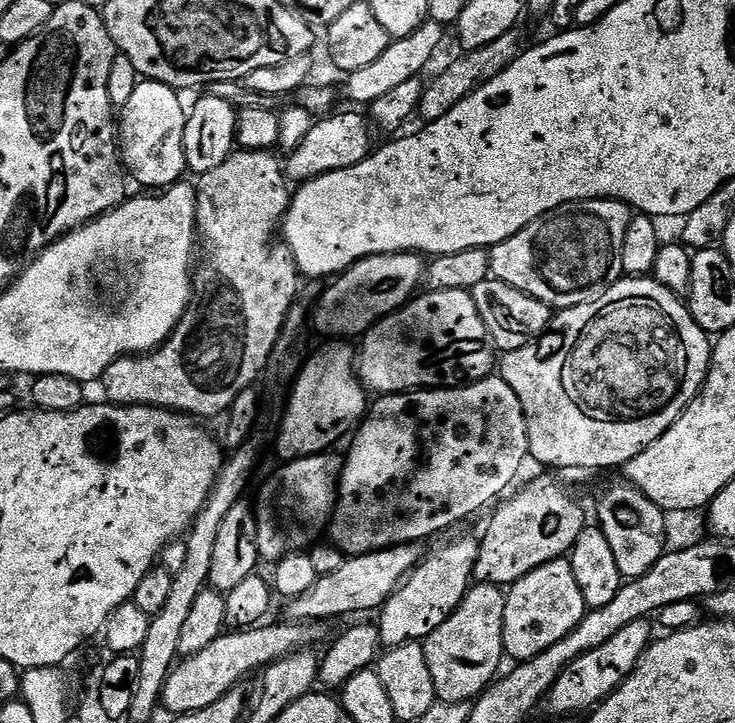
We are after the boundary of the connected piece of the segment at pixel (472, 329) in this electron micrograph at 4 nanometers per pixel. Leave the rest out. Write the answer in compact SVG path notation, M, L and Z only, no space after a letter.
M431 290L425 291L425 296L423 294L417 295L415 298L408 301L404 307L399 308L396 312L393 312L390 316L385 316L384 319L379 320L377 324L373 324L367 332L363 333L362 341L364 340L364 345L361 346L360 352L358 348L358 375L367 391L372 394L399 394L401 392L411 392L413 390L427 390L430 388L459 388L466 384L476 384L480 380L484 380L486 377L493 375L494 369L498 364L498 352L495 347L490 343L490 337L488 335L488 327L486 322L482 320L482 314L478 312L478 306L474 302L471 292L463 292L462 290L442 290L441 292L433 292Z

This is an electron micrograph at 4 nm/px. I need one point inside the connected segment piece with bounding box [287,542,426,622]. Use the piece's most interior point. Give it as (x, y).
(364, 583)

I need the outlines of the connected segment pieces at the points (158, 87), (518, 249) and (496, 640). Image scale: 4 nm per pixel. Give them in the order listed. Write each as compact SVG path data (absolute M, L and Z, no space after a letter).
M141 79L137 83L134 94L126 106L118 112L118 147L122 157L122 163L127 175L132 176L140 184L145 184L148 190L163 190L172 187L185 175L188 163L184 153L184 131L186 130L186 104L180 101L181 93L169 84L163 84L157 80Z
M579 200L558 206L553 212L530 222L530 226L509 240L492 247L492 276L514 286L514 290L522 290L538 298L553 310L588 304L606 294L606 290L610 290L610 286L614 286L624 276L620 255L632 217L633 213L622 200Z
M477 583L469 587L464 601L454 609L450 618L422 641L426 666L434 678L436 699L441 704L468 704L497 679L504 651L504 597L495 584Z

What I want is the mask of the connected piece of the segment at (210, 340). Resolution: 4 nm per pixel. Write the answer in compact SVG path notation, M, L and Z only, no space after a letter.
M233 151L231 156L199 177L196 189L196 231L204 236L208 260L197 267L188 309L176 329L159 348L144 354L121 356L104 371L102 385L109 404L149 404L189 418L227 413L240 391L251 388L267 369L268 359L283 333L292 305L297 303L302 273L287 244L278 242L288 203L292 201L285 165L275 151Z

